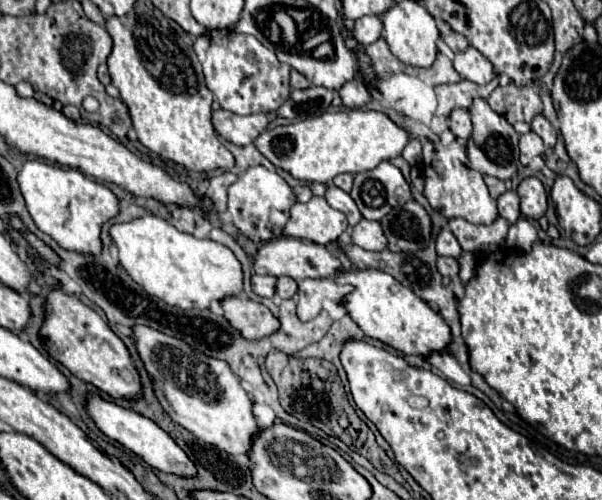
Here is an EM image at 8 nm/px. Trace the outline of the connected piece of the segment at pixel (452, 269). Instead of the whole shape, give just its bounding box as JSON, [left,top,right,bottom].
[437,256,459,276]

